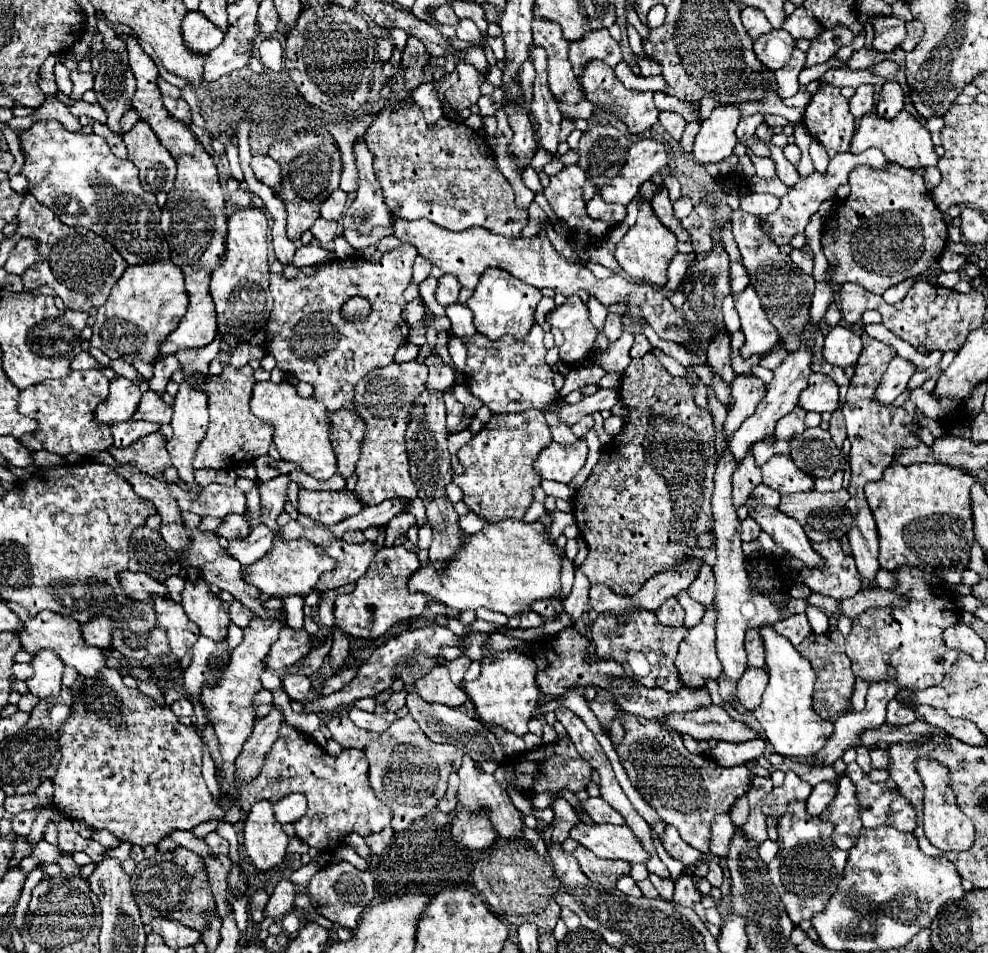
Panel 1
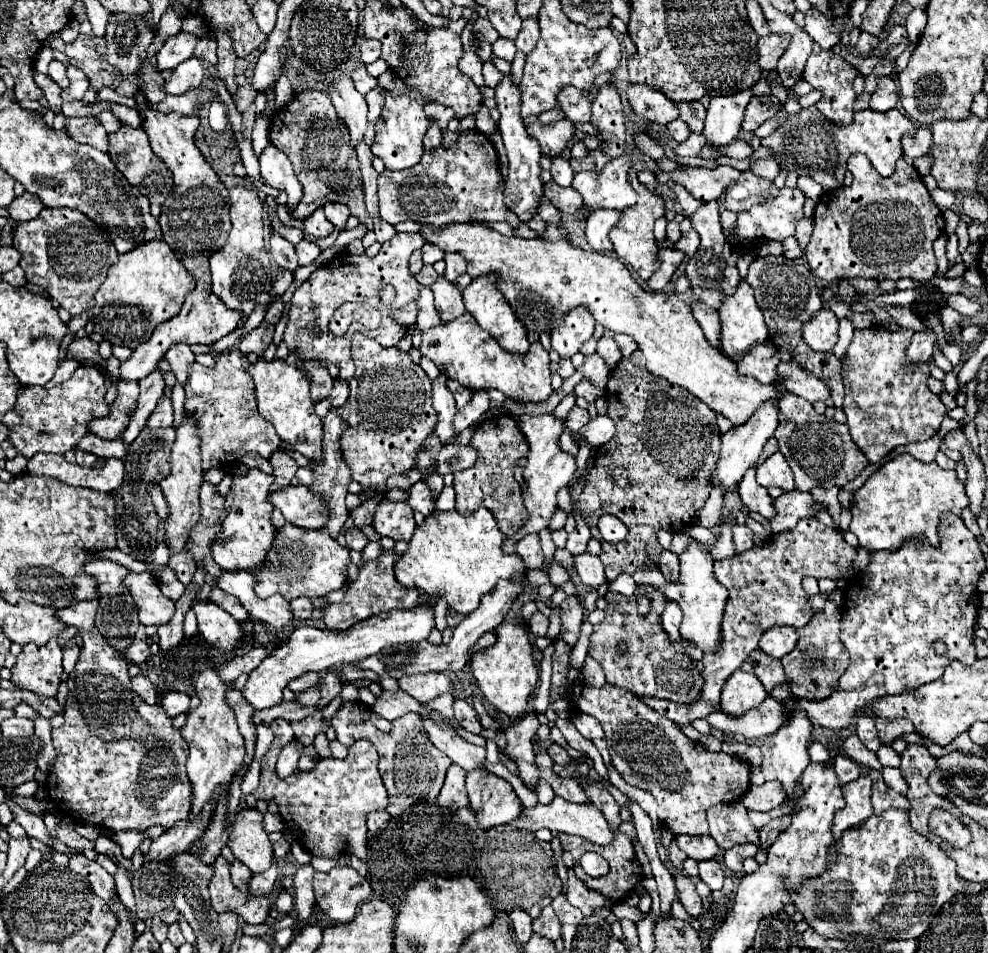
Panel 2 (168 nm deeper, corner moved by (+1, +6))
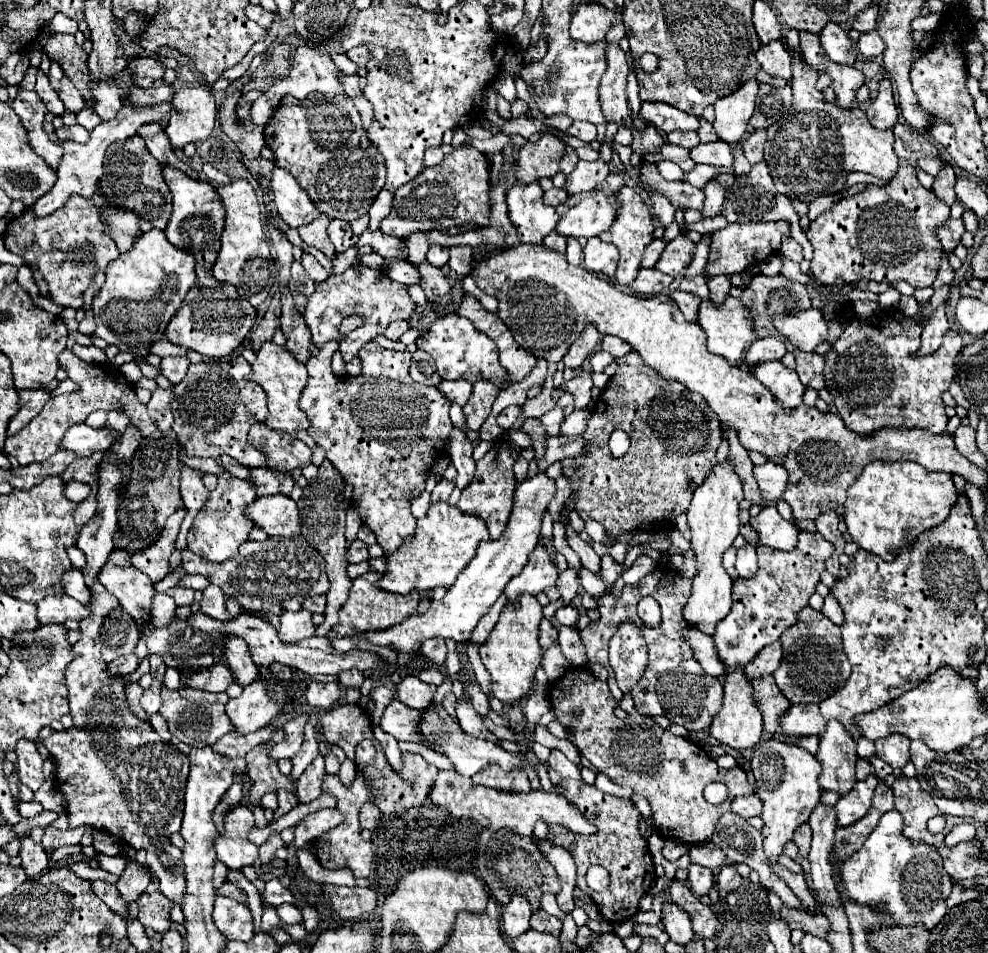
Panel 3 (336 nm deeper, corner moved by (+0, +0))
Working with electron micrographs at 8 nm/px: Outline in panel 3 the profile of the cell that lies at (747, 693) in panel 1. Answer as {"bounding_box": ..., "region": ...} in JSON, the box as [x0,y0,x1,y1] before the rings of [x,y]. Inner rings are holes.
{"bounding_box":[709,667,763,751],"region":[[[738,667],[735,670],[735,675],[731,675],[731,679],[725,679],[723,707],[721,707],[721,711],[715,715],[715,719],[713,719],[711,727],[709,727],[709,733],[711,733],[717,741],[721,741],[721,743],[725,743],[725,745],[729,745],[729,747],[733,747],[733,749],[737,749],[737,751],[749,749],[749,747],[753,747],[753,745],[761,739],[761,733],[763,733],[763,717],[761,717],[759,705],[757,705],[757,701],[755,701],[753,687],[751,687],[749,679],[745,677],[743,668]]]}

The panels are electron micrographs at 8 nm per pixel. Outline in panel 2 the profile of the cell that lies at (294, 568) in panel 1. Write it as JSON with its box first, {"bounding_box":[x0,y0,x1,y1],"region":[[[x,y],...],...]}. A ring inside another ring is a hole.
{"bounding_box":[212,469,276,573],"region":[[[250,469],[246,475],[234,477],[232,489],[226,495],[226,517],[216,535],[216,543],[212,545],[212,557],[224,571],[252,573],[266,557],[266,551],[270,549],[276,535],[276,529],[270,523],[270,513],[274,507],[270,507],[266,501],[272,481],[274,475],[262,473],[258,469]]]}

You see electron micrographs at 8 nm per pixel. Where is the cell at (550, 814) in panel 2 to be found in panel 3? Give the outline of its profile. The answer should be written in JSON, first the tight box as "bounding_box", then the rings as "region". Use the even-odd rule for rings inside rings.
{"bounding_box":[431,771,597,837],"region":[[[439,771],[439,777],[431,791],[431,801],[445,807],[453,817],[477,821],[483,829],[489,831],[509,829],[513,833],[531,837],[535,823],[545,821],[549,825],[561,825],[573,833],[585,833],[585,835],[597,833],[597,827],[589,819],[585,819],[585,815],[563,795],[547,795],[545,791],[531,791],[527,795],[503,793],[503,791],[475,785],[469,777],[463,777],[455,771]]]}

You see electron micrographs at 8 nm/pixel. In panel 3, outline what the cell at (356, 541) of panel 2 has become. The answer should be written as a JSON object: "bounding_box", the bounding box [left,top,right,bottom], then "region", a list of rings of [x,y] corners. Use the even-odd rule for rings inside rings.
{"bounding_box":[347,539,369,563],"region":[[[355,539],[351,543],[351,547],[347,549],[347,561],[349,563],[361,563],[361,561],[367,561],[369,559],[369,553],[367,553],[367,545],[359,539]]]}

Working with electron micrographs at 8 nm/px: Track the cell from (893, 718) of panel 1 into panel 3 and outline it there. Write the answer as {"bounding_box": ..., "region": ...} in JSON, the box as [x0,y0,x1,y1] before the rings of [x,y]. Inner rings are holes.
{"bounding_box":[875,735,911,769],"region":[[[889,735],[887,739],[875,741],[877,757],[881,757],[885,763],[889,763],[893,769],[903,767],[909,761],[909,743],[911,739],[907,735]]]}

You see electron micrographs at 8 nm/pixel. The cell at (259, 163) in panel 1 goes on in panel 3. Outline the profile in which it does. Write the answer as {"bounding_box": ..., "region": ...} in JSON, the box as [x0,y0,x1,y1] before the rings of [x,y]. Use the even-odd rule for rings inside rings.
{"bounding_box":[271,165,319,229],"region":[[[273,165],[271,191],[279,217],[289,227],[297,229],[301,225],[311,223],[319,215],[319,211],[303,191],[303,187],[295,179],[291,179],[291,173],[287,169]]]}

